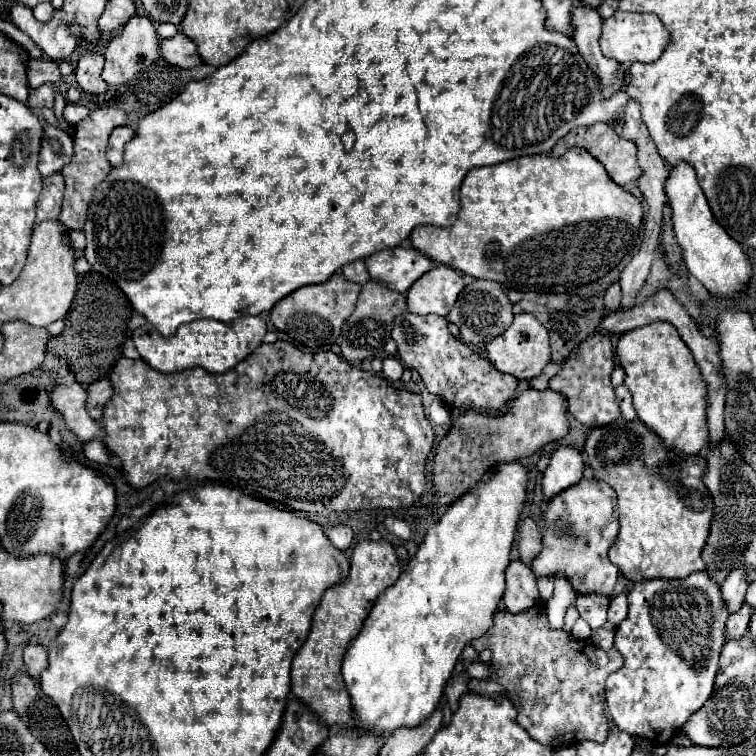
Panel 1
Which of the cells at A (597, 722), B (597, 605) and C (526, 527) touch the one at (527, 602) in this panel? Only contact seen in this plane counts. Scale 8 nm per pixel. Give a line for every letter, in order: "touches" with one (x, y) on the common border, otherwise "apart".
A: touches (522, 611)
B: apart
C: touches (523, 561)

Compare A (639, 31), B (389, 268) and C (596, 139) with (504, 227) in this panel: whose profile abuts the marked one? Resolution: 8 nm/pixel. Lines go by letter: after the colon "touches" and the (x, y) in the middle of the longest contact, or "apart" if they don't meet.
A: apart
B: touches (425, 254)
C: touches (593, 157)

